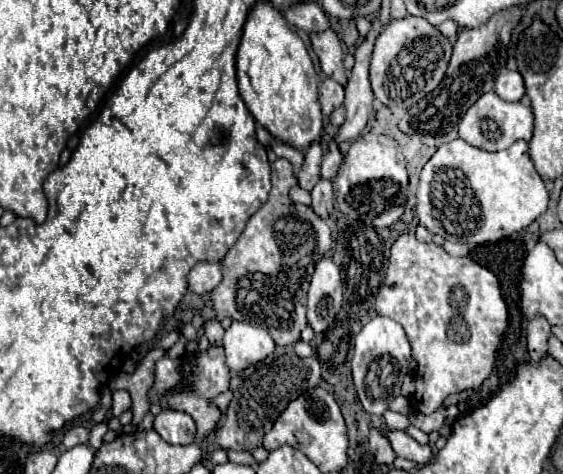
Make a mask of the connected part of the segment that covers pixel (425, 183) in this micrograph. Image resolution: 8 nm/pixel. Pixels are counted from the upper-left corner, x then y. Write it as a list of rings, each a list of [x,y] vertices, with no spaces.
[[[455,139],[441,145],[421,171],[417,217],[431,233],[473,249],[523,231],[545,213],[547,203],[545,183],[533,167],[525,141],[489,155],[463,139]]]

